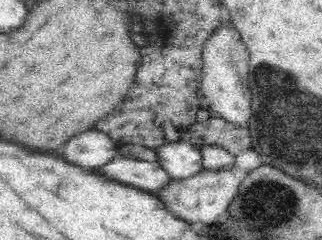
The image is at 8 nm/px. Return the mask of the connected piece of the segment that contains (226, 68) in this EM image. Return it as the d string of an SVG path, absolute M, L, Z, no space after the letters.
M232 19L220 23L202 49L202 94L208 99L210 110L216 110L220 118L240 126L246 124L251 115L248 56L248 49Z

